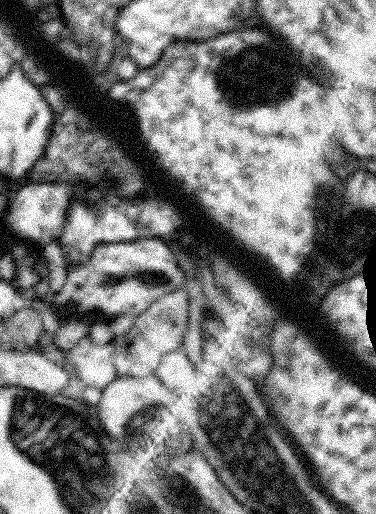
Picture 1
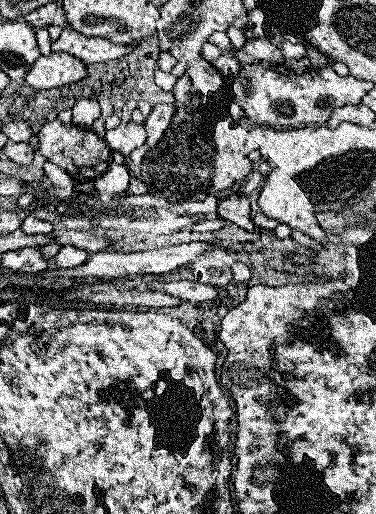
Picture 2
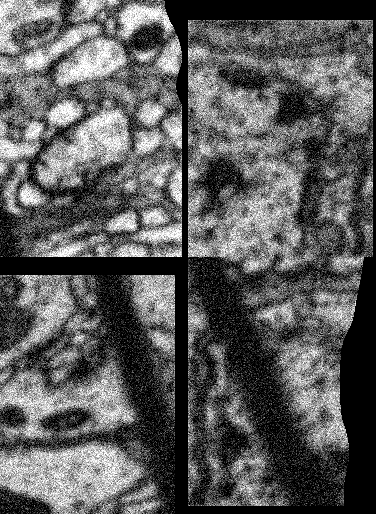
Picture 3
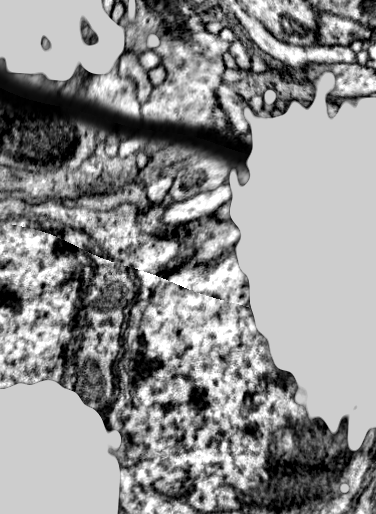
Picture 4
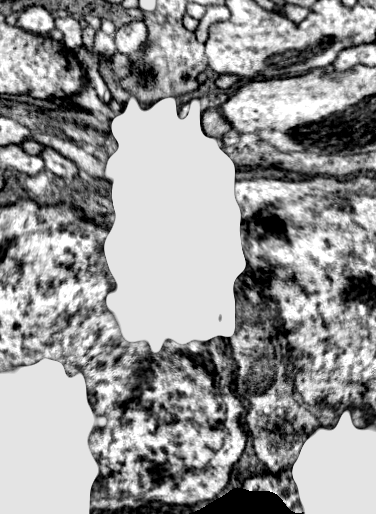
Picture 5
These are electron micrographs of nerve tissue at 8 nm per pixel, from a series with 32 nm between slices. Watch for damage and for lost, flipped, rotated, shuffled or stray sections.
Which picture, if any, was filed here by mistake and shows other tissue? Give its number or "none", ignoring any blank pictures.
1

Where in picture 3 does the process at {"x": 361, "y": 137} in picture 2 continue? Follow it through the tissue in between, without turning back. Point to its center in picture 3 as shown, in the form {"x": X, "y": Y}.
{"x": 14, "y": 493}

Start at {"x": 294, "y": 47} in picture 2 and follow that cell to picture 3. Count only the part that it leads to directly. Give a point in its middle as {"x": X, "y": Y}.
{"x": 65, "y": 357}

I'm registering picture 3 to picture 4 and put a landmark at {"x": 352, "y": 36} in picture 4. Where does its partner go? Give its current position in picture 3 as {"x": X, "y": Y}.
{"x": 97, "y": 6}

